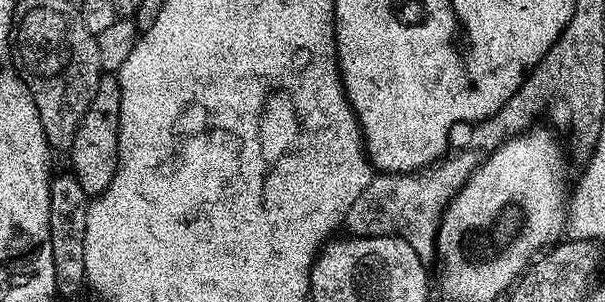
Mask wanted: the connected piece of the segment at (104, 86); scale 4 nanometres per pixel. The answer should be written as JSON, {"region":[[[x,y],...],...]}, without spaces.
{"region":[[[108,74],[101,79],[98,94],[92,100],[92,106],[84,115],[84,121],[74,134],[70,149],[72,165],[70,171],[78,178],[78,186],[89,198],[100,195],[114,182],[118,170],[118,122],[120,121],[120,81],[115,75]]]}

